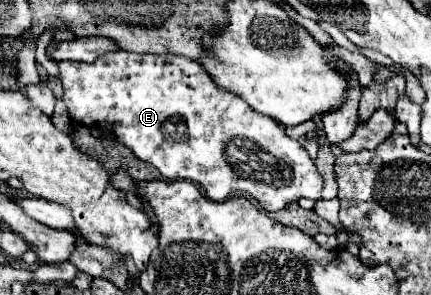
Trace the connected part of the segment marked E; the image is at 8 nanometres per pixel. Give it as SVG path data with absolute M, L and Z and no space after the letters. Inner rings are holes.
M114 51L94 63L60 61L60 81L70 117L86 127L110 133L120 145L126 145L136 159L154 165L166 179L186 179L204 189L212 201L224 201L232 191L246 191L266 211L278 211L284 205L308 197L318 201L322 175L318 173L308 151L290 139L276 121L254 113L240 97L224 93L212 85L212 79L188 57L148 55L132 51Z

